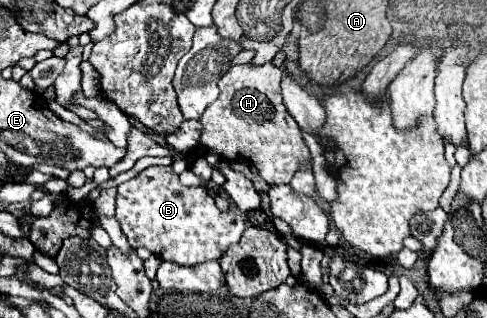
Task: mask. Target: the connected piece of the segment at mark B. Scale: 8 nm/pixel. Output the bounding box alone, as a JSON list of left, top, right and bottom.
[116,167,246,265]

